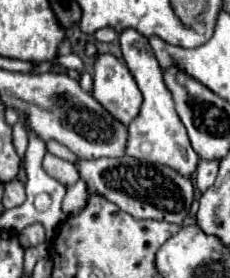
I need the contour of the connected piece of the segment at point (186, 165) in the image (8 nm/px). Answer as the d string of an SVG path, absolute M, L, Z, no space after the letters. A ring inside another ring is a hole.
M126 29L120 33L120 49L122 49L122 57L124 57L130 73L134 75L134 79L144 95L138 117L128 125L128 155L132 155L136 159L146 159L152 163L168 165L168 167L176 169L180 175L190 177L196 171L198 155L194 153L194 149L190 145L186 127L178 119L170 89L164 83L162 69L158 65L154 51L150 51L148 39L134 29Z

